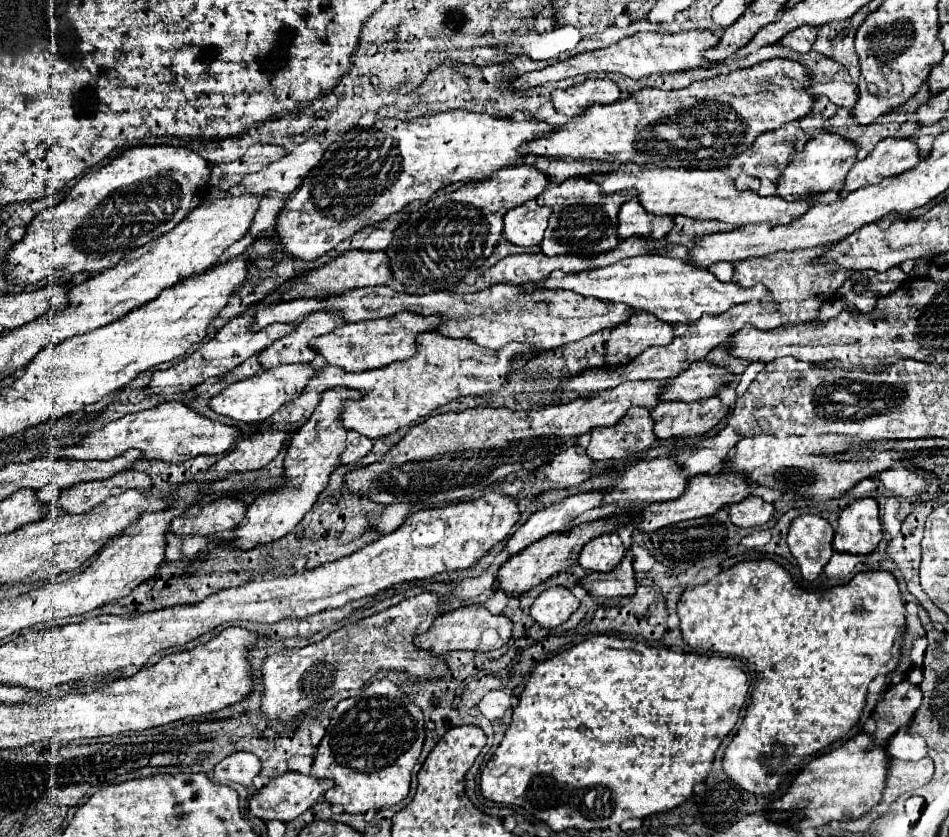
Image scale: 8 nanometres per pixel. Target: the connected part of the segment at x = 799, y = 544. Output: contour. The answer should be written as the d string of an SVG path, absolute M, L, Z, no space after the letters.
M820 515L796 517L788 531L788 547L796 557L804 579L814 581L832 557L832 525Z

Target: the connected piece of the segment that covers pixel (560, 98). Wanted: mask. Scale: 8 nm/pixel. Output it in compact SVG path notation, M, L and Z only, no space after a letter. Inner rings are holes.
M586 79L580 85L552 93L556 111L568 117L578 115L592 103L612 103L618 99L622 99L622 91L612 79Z

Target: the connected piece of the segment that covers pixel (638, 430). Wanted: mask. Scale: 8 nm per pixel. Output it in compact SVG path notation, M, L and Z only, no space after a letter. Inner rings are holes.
M632 407L612 427L596 427L590 433L588 457L594 461L626 459L648 451L656 443L652 417L644 407Z

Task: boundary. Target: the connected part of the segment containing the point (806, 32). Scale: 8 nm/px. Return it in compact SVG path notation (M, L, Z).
M804 25L804 27L798 27L796 31L790 31L788 35L784 35L778 43L784 45L784 47L790 47L798 53L808 53L814 39L816 39L816 33L818 29L812 27L812 25Z

